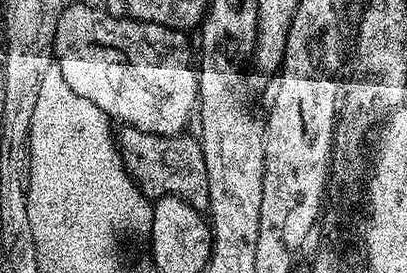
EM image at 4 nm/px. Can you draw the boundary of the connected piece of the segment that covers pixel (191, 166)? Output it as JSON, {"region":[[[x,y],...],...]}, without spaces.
{"region":[[[124,126],[122,128],[123,132],[118,132],[117,135],[117,146],[119,149],[119,154],[123,156],[123,165],[127,169],[128,175],[135,180],[137,186],[139,186],[140,191],[148,197],[162,197],[165,195],[176,195],[178,199],[187,200],[188,204],[195,205],[198,204],[198,199],[202,200],[207,194],[207,170],[205,169],[205,157],[203,156],[203,150],[199,144],[198,138],[192,137],[190,139],[190,134],[180,133],[177,135],[154,135],[148,131],[138,131],[136,127]]]}

